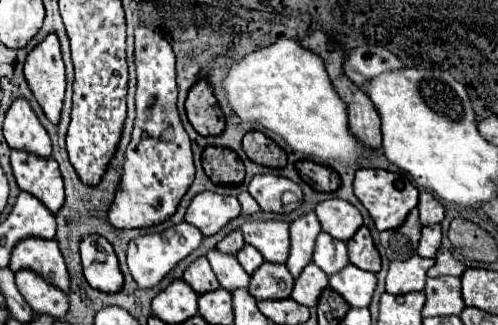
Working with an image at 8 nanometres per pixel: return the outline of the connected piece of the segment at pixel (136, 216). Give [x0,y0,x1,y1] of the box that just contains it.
[109,28,195,228]

